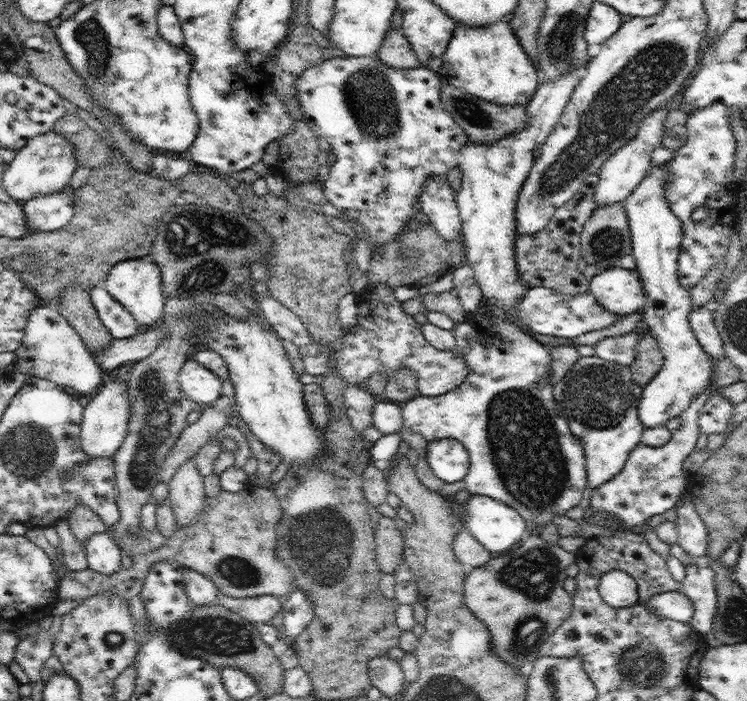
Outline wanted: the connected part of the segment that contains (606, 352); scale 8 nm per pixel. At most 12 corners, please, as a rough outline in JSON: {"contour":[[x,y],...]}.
{"contour":[[638,329],[595,344],[595,355],[629,366],[634,360]]}

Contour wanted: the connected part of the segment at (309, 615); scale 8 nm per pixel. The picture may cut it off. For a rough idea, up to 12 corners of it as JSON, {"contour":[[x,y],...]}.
{"contour":[[304,590],[283,603],[280,640],[292,645],[314,618]]}

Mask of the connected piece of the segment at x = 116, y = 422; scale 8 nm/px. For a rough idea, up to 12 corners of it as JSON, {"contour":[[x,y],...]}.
{"contour":[[127,380],[85,401],[82,449],[113,457],[128,432]]}

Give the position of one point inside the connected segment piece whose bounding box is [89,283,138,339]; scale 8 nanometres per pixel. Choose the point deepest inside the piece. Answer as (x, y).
(119, 321)

